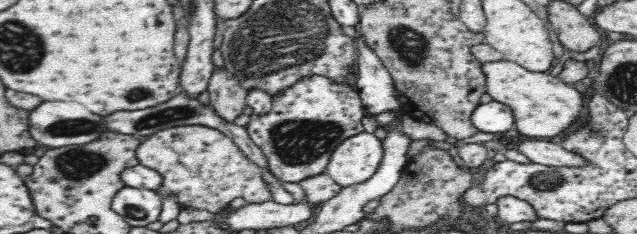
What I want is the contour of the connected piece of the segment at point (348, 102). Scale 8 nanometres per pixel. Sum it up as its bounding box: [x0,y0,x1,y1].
[246,75,367,183]

